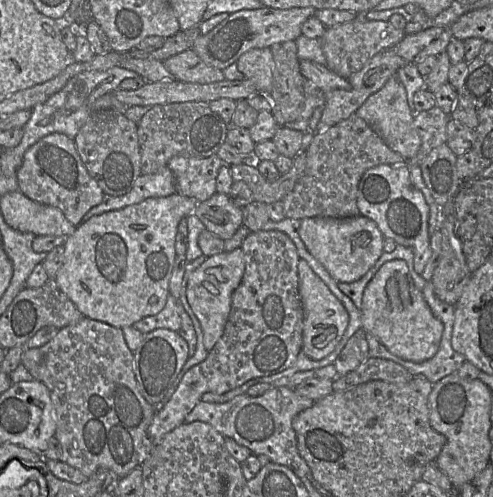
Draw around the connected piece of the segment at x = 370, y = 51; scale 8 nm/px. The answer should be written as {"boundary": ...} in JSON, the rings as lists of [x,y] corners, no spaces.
{"boundary":[[[352,20],[327,27],[320,37],[326,66],[341,77],[349,78],[358,72],[376,54],[398,44],[405,31],[395,28],[389,21],[383,20]]]}

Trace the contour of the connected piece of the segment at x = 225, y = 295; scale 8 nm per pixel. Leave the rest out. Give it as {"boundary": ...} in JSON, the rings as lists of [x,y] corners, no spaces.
{"boundary":[[[241,248],[231,252],[207,257],[191,274],[186,290],[188,303],[199,320],[204,346],[209,352],[224,333],[229,318],[233,292],[240,285],[245,271],[244,255]]]}

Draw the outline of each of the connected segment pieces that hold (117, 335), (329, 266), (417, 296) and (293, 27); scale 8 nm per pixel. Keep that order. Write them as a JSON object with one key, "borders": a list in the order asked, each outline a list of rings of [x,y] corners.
{"borders":[[[[83,317],[74,325],[66,326],[58,330],[58,333],[46,344],[37,348],[24,350],[21,363],[26,367],[34,379],[42,382],[50,391],[50,397],[54,407],[56,422],[55,436],[61,444],[61,461],[78,469],[86,477],[91,477],[98,469],[103,468],[113,472],[118,479],[128,475],[133,469],[141,467],[147,458],[148,439],[147,430],[156,413],[156,407],[148,403],[138,389],[135,373],[133,370],[134,353],[128,348],[122,329],[113,327],[107,323]]],[[[311,217],[301,220],[299,235],[309,253],[318,260],[337,282],[351,283],[362,278],[384,253],[385,236],[369,218]]],[[[404,260],[385,262],[369,281],[363,293],[361,314],[362,329],[404,360],[424,362],[439,349],[443,323],[433,315],[422,291],[414,284]]],[[[262,7],[254,10],[239,10],[231,13],[207,34],[201,34],[192,46],[197,55],[209,66],[223,70],[239,59],[245,52],[256,48],[271,47],[276,43],[295,41],[302,34],[302,25],[315,15],[314,7],[276,9]]]]}

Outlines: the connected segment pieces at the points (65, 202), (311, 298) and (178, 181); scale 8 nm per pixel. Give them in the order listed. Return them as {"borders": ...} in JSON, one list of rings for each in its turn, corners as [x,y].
{"borders":[[[[62,133],[49,134],[31,145],[24,153],[16,176],[18,191],[36,202],[58,208],[75,227],[104,198],[104,192],[84,166],[74,140]]],[[[301,258],[298,263],[298,280],[304,313],[302,352],[310,359],[321,360],[328,356],[340,342],[349,323],[349,314],[341,301]]],[[[217,155],[208,158],[175,156],[167,163],[167,168],[175,179],[175,194],[202,203],[216,193],[216,179],[223,165]]]]}

